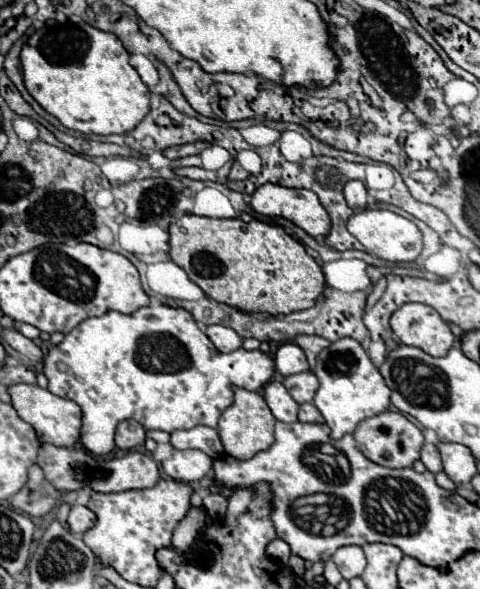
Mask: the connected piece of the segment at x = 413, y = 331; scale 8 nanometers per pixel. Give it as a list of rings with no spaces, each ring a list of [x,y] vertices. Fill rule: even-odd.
[[[403,304],[391,316],[393,334],[431,356],[443,356],[455,342],[449,324],[427,304]]]

